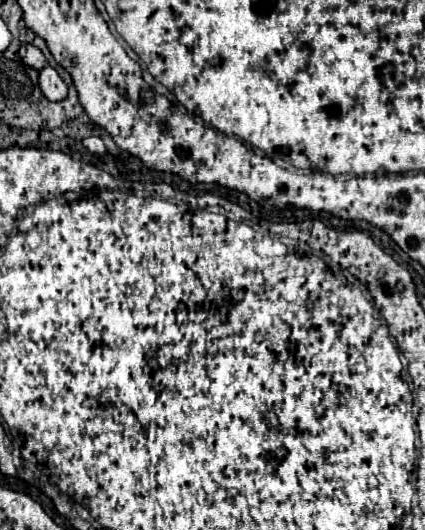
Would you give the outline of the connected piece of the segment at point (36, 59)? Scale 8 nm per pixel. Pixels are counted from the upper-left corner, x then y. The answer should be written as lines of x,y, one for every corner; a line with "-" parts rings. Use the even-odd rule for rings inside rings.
23,44
23,46
19,48
19,56
21,56
21,60
23,60
27,66
31,66
31,68
35,68
35,70
41,70
41,68
47,66
45,56
41,54
41,50
35,48
35,46
31,46
31,44

